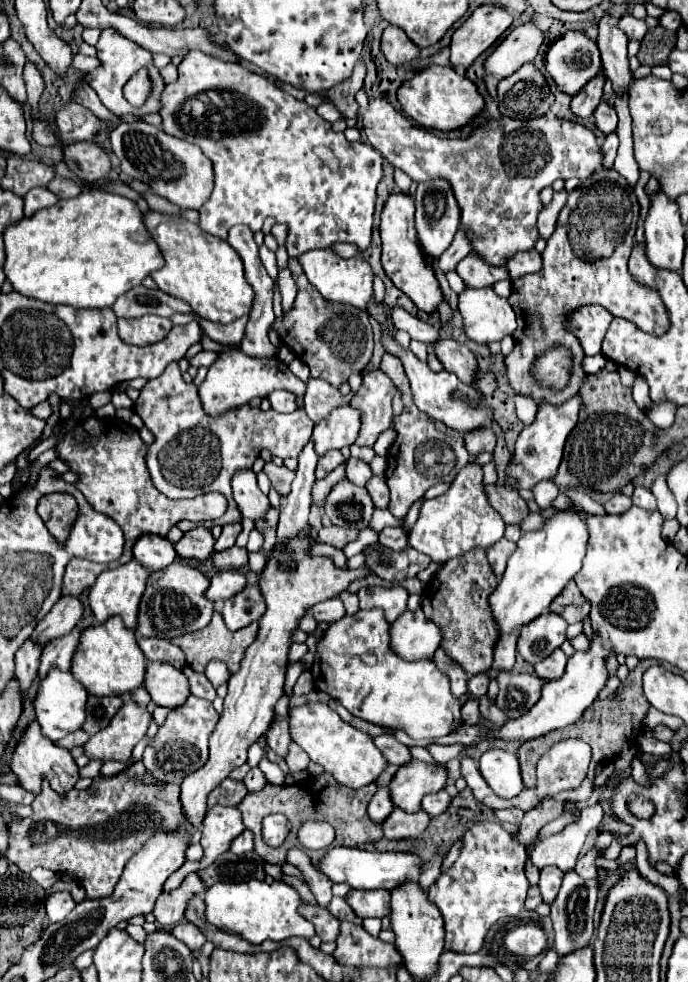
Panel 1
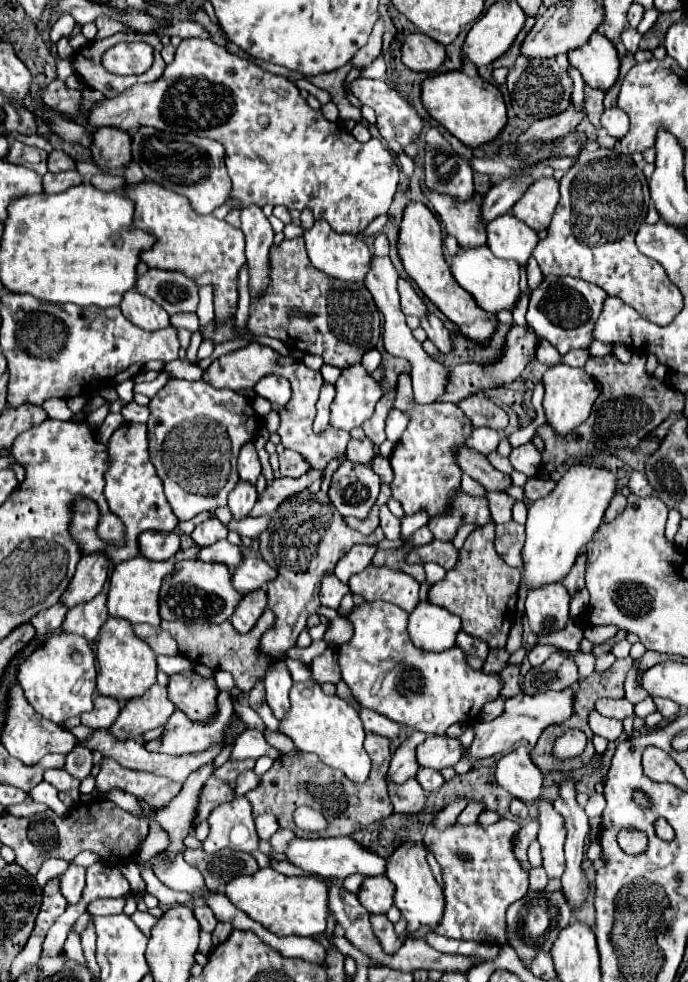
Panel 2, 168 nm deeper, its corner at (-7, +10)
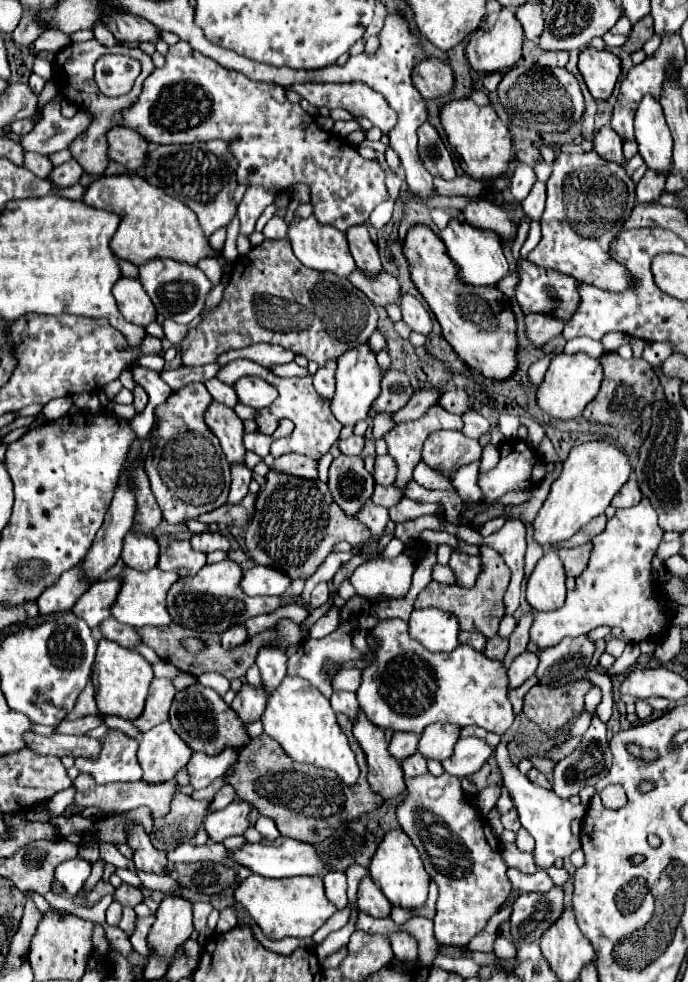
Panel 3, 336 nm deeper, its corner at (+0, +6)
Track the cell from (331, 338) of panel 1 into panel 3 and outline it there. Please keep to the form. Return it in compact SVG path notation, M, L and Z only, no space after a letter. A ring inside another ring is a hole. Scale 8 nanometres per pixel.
M265 239L259 247L251 247L247 255L235 261L229 285L223 293L223 301L203 317L203 321L197 325L197 331L195 327L189 329L187 337L181 343L181 355L187 367L195 367L215 363L217 355L229 349L241 349L253 343L275 343L297 355L305 355L309 361L315 361L319 367L323 367L331 359L339 359L343 351L359 347L359 343L367 343L375 327L375 305L371 303L371 299L367 299L367 295L363 295L363 291L351 285L349 279L303 267L303 263L299 263L295 253L291 251L291 243L287 243L287 239Z

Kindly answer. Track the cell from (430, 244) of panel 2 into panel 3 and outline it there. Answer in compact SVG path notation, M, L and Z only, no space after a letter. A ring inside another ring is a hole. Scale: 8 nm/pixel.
M419 223L407 231L403 243L405 259L411 267L411 281L429 303L443 327L445 339L455 353L477 373L493 379L507 379L515 373L515 319L503 295L495 287L471 287L455 279L455 265L445 253L445 245L427 225Z

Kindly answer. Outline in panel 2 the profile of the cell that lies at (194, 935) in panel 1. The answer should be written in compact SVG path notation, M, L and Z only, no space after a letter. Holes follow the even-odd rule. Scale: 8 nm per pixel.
M196 907L194 909L194 915L196 915L196 919L200 921L200 927L204 929L204 931L214 931L214 927L216 927L216 923L218 923L218 919L214 917L214 913L210 911L210 907Z

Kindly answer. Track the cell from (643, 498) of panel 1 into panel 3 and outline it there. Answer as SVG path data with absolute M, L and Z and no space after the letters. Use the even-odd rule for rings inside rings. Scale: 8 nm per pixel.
M629 479L621 489L619 489L619 493L615 495L615 499L613 499L613 507L633 507L633 505L637 505L641 501L641 491L639 491L639 487L637 487L637 483L633 481L633 479Z

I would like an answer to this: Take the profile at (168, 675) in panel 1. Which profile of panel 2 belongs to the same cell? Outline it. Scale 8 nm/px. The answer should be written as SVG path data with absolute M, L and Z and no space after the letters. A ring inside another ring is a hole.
M178 673L170 677L168 683L170 701L186 713L188 719L196 723L206 723L218 713L216 697L218 687L214 679L204 679L198 675L198 683L194 681L192 673Z

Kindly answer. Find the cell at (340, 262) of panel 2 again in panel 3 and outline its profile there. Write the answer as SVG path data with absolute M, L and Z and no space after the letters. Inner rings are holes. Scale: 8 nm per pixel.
M295 217L293 223L289 225L287 239L295 247L293 253L299 257L299 261L305 267L311 267L317 271L331 271L339 277L349 277L351 271L355 271L355 261L351 259L351 251L347 247L345 233L341 233L339 229L329 227L329 225L321 225L315 217L309 217L309 219L297 219Z

